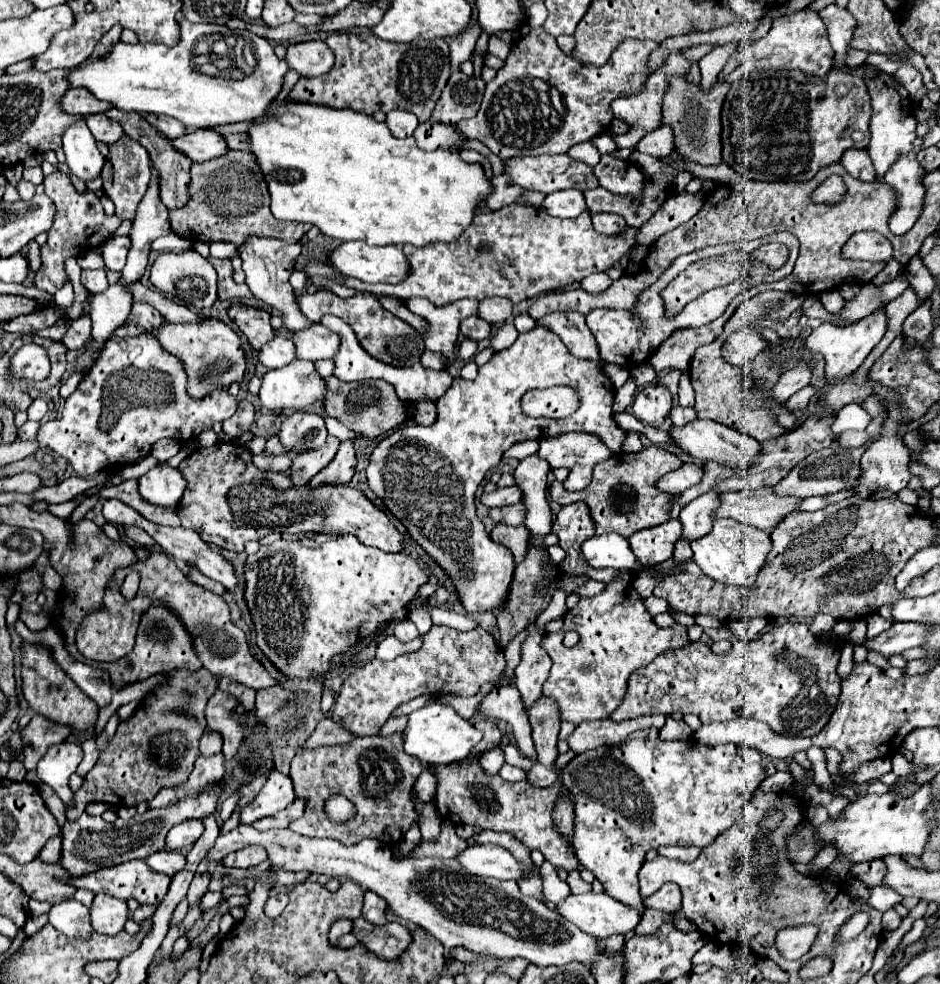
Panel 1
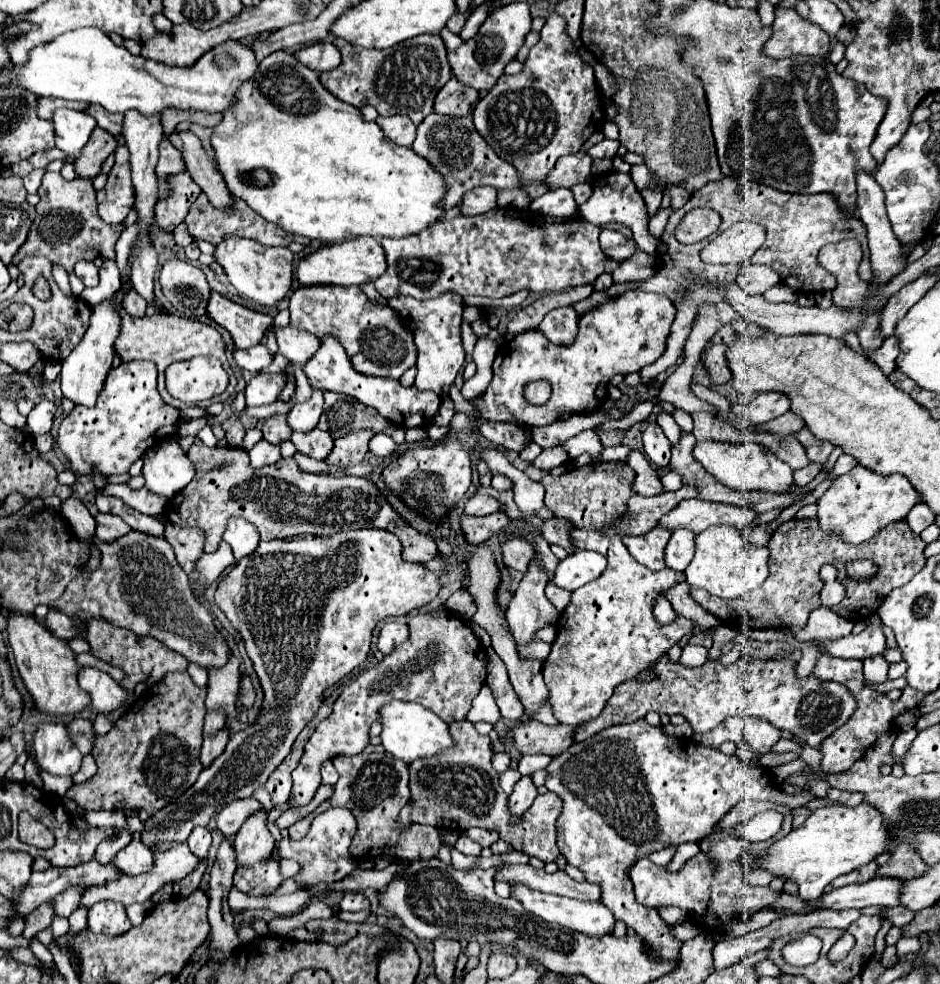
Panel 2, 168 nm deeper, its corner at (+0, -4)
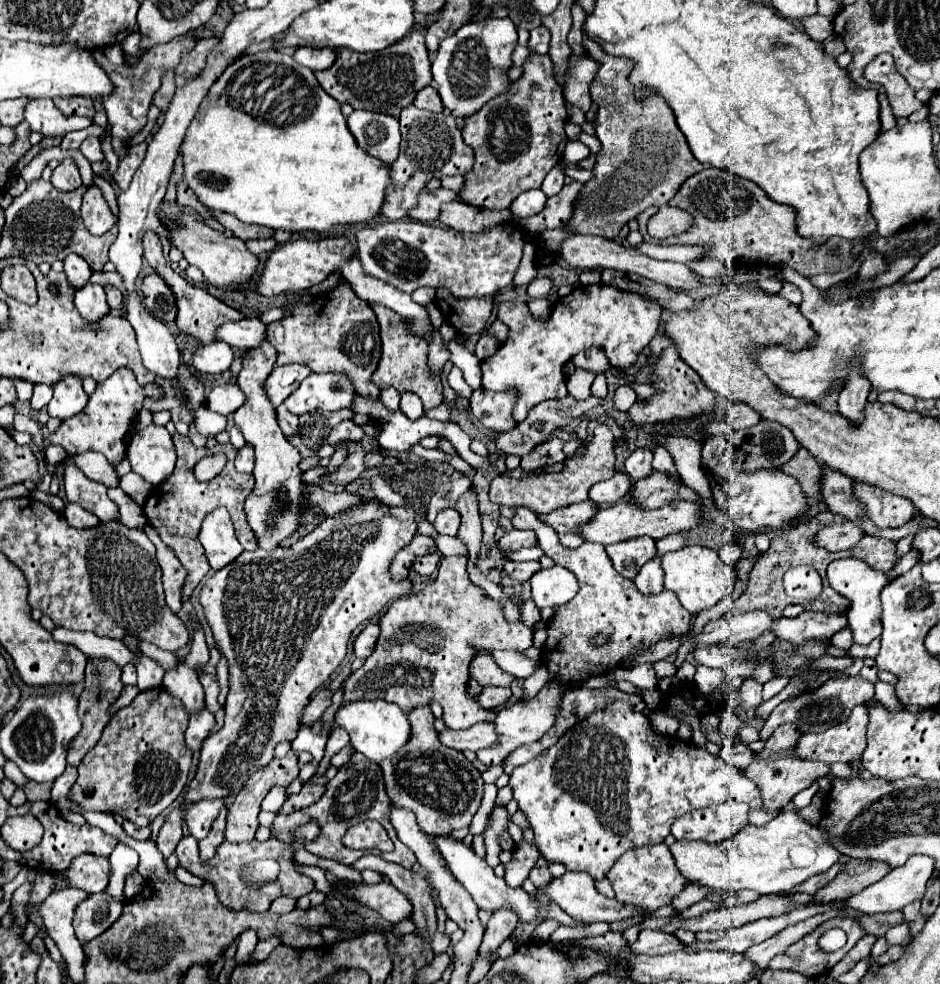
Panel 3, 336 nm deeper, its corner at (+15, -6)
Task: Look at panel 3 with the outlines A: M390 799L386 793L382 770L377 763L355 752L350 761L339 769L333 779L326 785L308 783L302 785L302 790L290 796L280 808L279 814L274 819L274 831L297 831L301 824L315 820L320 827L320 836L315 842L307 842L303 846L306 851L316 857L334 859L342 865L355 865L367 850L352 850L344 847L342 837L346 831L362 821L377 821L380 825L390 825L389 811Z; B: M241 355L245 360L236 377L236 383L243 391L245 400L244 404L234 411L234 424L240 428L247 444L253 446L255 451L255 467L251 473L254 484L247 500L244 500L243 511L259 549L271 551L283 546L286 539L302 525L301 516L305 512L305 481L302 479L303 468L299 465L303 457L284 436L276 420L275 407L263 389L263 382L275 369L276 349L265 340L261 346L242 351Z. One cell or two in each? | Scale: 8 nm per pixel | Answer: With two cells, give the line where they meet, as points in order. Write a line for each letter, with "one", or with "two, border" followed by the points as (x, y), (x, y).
A: two, border (325, 785), (323, 795), (315, 802), (287, 814), (279, 814)
B: one

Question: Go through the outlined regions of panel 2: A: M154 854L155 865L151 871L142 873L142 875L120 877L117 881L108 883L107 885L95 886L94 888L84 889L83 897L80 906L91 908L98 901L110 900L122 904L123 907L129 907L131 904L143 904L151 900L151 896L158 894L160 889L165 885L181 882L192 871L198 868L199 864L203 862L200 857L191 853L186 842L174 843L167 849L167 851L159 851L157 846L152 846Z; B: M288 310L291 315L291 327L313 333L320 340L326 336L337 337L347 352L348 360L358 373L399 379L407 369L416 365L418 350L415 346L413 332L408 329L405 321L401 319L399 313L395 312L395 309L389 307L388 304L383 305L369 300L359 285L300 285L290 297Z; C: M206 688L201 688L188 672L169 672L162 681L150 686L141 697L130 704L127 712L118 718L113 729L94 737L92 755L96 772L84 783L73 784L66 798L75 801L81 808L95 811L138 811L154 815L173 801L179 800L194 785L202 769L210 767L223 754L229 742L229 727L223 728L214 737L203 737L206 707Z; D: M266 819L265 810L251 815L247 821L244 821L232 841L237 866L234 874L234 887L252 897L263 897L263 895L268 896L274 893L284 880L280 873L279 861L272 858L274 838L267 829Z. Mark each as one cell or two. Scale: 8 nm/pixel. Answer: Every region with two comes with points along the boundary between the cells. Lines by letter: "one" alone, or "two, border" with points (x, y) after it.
A: one
B: one
C: two, border (204, 737), (199, 751), (199, 762), (202, 768)
D: two, border (271, 858), (268, 857), (251, 865), (237, 866)

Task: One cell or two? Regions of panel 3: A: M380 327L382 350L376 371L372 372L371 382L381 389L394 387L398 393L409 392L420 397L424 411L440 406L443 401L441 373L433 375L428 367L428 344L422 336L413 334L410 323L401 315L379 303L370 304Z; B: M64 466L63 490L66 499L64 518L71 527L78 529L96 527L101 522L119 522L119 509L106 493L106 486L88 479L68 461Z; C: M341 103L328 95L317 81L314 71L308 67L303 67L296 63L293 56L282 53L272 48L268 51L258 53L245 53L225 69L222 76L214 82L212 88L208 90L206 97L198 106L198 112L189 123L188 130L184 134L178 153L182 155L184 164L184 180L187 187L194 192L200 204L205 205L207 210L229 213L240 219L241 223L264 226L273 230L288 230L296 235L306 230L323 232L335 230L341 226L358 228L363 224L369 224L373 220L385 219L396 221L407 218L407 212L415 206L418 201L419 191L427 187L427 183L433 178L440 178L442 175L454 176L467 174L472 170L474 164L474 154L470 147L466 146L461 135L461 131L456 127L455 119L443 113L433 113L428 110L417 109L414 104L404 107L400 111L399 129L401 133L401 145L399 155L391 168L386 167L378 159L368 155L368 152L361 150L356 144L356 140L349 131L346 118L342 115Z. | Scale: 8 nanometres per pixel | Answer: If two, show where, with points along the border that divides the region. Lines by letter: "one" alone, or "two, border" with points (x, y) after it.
A: one
B: two, border (69, 502), (77, 503), (89, 510), (100, 522)
C: two, border (391, 168), (390, 177), (392, 183), (382, 197), (382, 205), (379, 210), (380, 218)

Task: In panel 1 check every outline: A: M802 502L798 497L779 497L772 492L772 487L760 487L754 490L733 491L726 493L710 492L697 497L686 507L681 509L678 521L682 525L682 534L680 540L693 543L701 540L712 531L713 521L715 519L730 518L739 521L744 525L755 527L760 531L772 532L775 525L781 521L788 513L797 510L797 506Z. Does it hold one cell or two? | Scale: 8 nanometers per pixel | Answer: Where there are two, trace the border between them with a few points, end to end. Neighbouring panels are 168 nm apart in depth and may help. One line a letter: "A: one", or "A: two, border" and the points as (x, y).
A: two, border (719, 494), (714, 510), (711, 513), (714, 519)

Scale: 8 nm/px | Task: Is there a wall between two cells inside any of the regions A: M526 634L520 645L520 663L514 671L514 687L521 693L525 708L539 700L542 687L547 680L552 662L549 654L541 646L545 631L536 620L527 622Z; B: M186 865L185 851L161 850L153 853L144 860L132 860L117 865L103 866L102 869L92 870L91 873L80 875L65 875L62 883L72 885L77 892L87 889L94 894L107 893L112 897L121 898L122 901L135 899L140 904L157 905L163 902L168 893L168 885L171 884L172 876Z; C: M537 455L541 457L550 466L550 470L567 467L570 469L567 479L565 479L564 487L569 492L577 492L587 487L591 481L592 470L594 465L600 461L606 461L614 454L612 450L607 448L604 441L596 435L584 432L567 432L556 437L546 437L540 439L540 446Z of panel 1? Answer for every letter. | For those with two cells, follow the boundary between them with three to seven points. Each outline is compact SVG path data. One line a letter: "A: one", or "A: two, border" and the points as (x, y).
A: one
B: two, border (144, 860), (153, 870), (171, 876)
C: one

